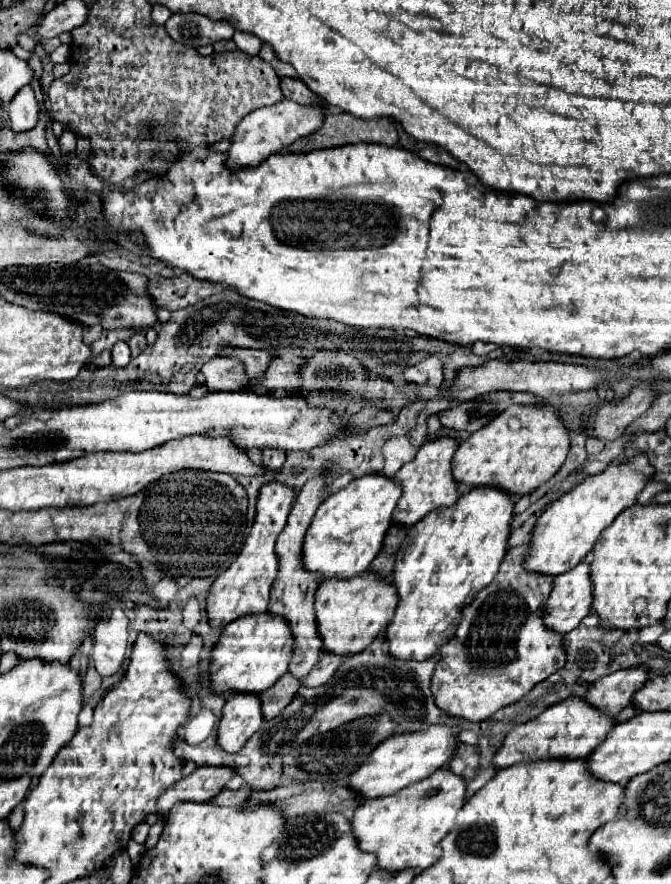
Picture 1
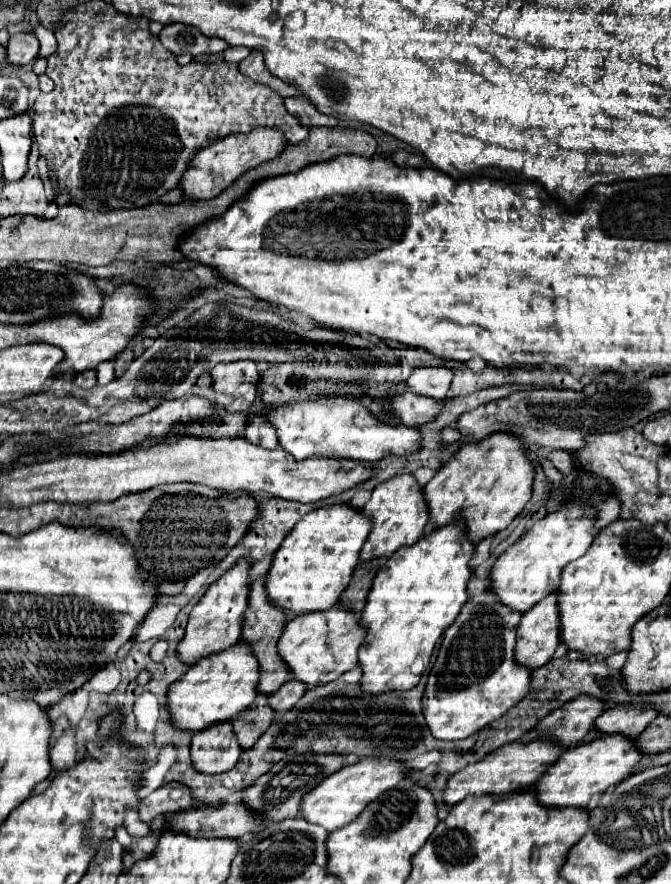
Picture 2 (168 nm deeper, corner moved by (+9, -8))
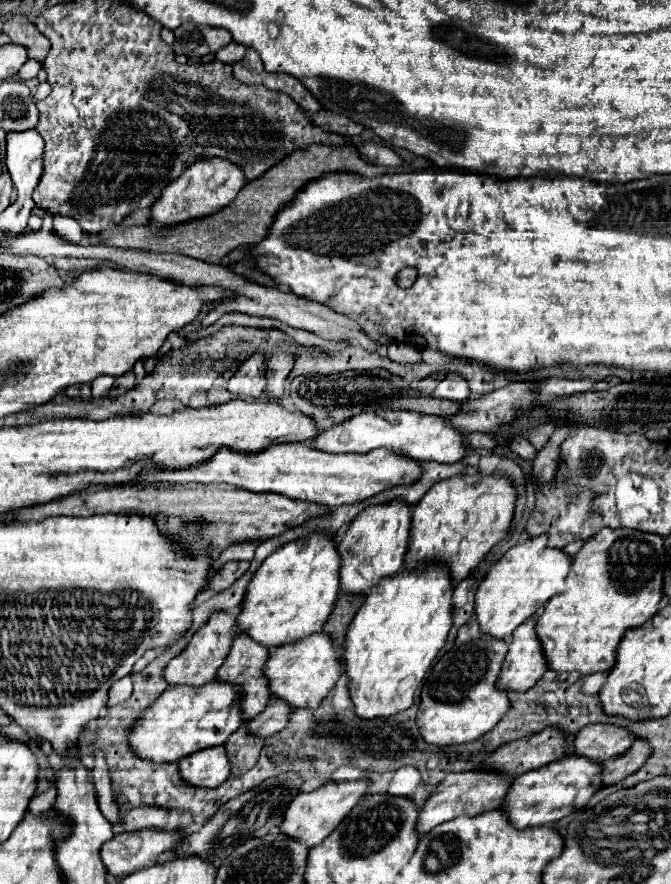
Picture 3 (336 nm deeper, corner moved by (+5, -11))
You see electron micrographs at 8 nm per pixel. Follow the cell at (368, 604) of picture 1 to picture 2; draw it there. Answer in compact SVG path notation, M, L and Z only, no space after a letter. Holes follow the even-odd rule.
M333 607L325 613L311 613L309 617L291 619L285 625L283 635L279 637L277 653L279 653L281 661L287 665L287 669L293 673L295 681L305 683L307 687L317 687L317 685L327 685L327 683L335 681L337 677L341 677L345 671L353 669L357 665L357 649L359 647L361 647L361 629L357 629L355 613L343 613L343 609Z

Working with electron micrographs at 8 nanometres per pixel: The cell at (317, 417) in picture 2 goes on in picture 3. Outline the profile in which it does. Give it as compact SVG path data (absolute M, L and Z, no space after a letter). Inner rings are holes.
M407 410L361 412L353 416L353 420L345 420L345 424L333 424L327 430L319 430L311 446L325 452L359 452L359 454L367 454L369 450L375 448L387 448L417 462L423 460L459 462L465 456L463 434L457 432L449 422L437 416L423 416L419 412L407 412Z

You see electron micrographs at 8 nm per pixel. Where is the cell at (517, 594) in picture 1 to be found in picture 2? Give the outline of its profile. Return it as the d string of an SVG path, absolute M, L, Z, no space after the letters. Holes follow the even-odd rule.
M489 591L471 597L463 605L457 621L445 631L423 693L421 713L435 739L467 739L527 695L531 671L515 663L515 627L519 619L519 613L509 613L505 605L497 605L497 597Z

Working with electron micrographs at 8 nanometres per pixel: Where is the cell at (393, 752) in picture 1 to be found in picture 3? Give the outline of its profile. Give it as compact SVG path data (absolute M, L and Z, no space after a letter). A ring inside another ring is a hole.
M371 780L327 782L311 792L299 794L285 810L285 820L281 824L281 832L285 832L291 838L305 840L307 846L321 844L321 840L325 840L325 836L329 836L329 832L333 832L333 828L337 828L337 824L341 824L341 820L345 820L345 816L349 816L349 812L359 804L359 800L363 800L367 796L369 786L371 786Z

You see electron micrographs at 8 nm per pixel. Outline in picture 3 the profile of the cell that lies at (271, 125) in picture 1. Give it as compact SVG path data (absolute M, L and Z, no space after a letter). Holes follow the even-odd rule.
M213 158L213 160L199 160L191 164L173 184L165 188L161 198L153 204L151 224L153 226L167 226L167 224L181 224L185 220L195 220L201 216L209 216L225 204L233 202L233 196L247 184L245 172L237 168L237 164L229 164L229 160Z

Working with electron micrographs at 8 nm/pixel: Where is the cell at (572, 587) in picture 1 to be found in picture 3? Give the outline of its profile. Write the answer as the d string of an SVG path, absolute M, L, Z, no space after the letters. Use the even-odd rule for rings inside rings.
M529 618L525 624L521 624L521 628L517 628L517 632L513 632L509 652L497 680L499 688L525 692L533 688L547 672L547 660L541 640L537 640L535 624L537 618Z

